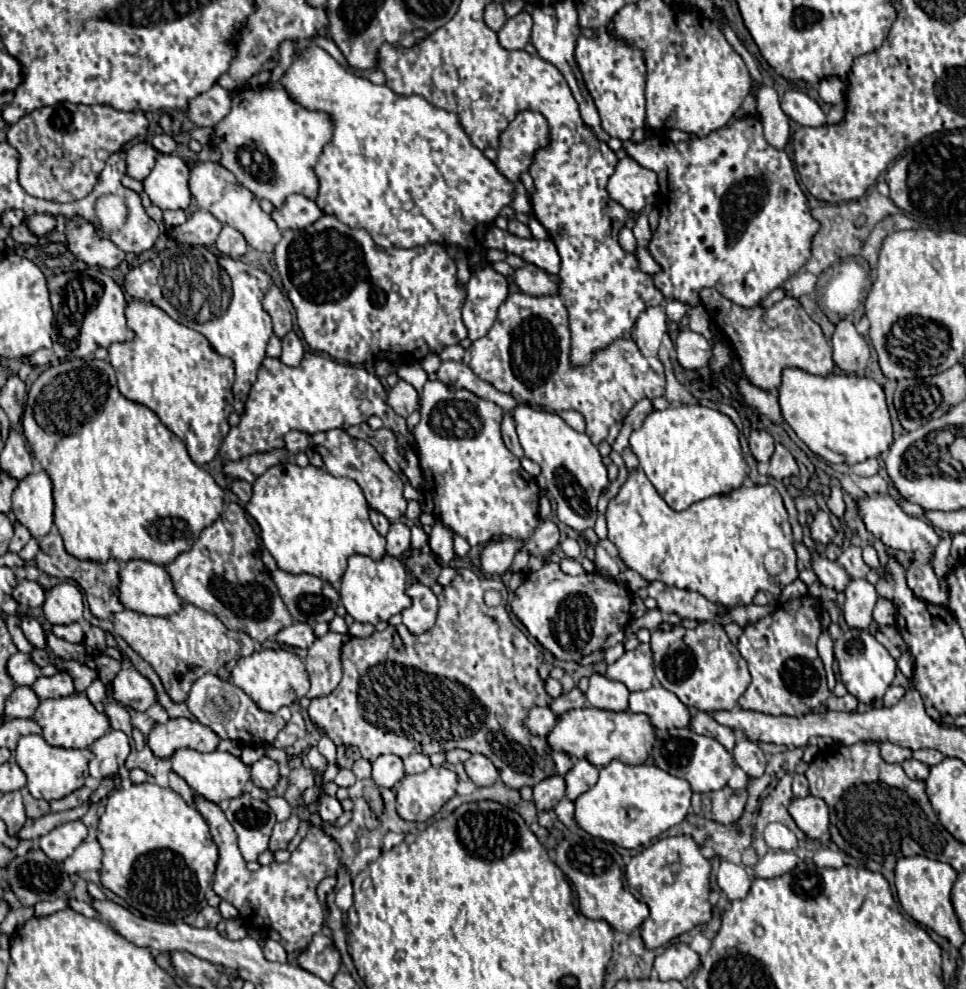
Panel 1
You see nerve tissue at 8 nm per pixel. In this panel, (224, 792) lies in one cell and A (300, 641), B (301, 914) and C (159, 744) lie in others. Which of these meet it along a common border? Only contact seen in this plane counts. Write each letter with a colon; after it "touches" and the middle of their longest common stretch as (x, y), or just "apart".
A: apart
B: touches (207, 798)
C: touches (193, 749)

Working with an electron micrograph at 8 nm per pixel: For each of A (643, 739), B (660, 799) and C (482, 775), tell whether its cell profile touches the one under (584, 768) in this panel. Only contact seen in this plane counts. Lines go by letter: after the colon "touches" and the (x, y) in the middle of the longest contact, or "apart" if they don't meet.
A: touches (587, 761)
B: touches (590, 787)
C: apart

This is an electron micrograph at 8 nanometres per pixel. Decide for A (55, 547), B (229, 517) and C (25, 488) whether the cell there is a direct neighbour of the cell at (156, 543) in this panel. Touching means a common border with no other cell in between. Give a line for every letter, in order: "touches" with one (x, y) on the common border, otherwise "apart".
A: touches (78, 557)
B: touches (198, 537)
C: touches (52, 495)

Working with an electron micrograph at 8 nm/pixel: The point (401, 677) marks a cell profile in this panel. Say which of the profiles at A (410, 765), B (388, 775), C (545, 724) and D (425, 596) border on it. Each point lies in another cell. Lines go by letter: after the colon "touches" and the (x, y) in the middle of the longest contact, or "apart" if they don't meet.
A: touches (416, 752)
B: touches (387, 754)
C: touches (528, 727)
D: touches (429, 628)

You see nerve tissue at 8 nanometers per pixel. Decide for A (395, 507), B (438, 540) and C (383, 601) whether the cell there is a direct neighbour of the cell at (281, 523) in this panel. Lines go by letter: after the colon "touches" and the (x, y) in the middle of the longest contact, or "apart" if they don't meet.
A: touches (349, 479)
B: apart
C: touches (363, 555)

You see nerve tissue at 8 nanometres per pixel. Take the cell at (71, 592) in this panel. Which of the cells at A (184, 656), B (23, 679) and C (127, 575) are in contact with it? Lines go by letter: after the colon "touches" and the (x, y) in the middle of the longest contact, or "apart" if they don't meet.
A: apart
B: apart
C: apart

